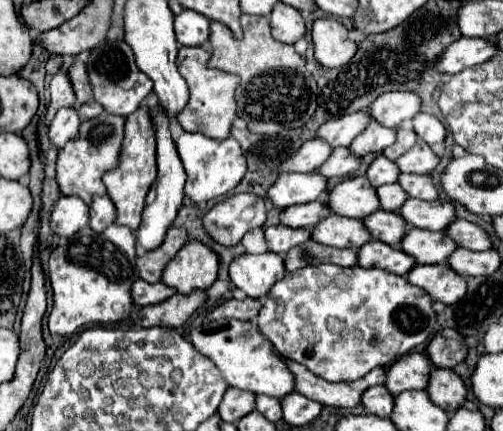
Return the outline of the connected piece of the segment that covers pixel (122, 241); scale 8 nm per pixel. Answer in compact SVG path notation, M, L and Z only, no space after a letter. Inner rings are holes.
M113 223L103 233L95 233L91 227L81 229L75 233L67 245L61 245L51 251L49 257L49 279L53 287L53 309L49 313L49 331L51 335L69 337L77 329L85 325L99 325L99 323L119 323L125 315L133 309L131 301L131 285L139 277L135 265L135 237L133 231Z

